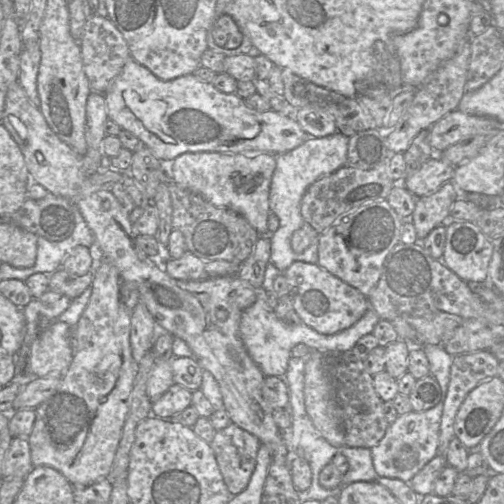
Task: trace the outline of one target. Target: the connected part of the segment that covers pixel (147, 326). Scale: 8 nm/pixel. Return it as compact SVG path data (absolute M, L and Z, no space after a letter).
M143 302L131 312L130 344L133 359L139 363L151 351L156 339L156 322Z

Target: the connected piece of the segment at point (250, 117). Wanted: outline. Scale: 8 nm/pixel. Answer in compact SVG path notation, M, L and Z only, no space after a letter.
M129 57L123 67L122 72L112 82L108 90L105 92L104 96L108 118L119 125L122 130L127 130L135 135L141 141L142 145L148 148L153 153L153 155L162 162L172 162L176 157L183 153L196 152L269 153L273 155L280 155L300 146L308 138L308 135L302 130L294 117L286 117L273 110L269 110L266 112L256 111L248 107L245 103L245 99L242 99L237 94L226 94L220 92L214 87L212 83L204 82L193 74L181 76L169 81L160 80L149 69L139 64L131 57Z

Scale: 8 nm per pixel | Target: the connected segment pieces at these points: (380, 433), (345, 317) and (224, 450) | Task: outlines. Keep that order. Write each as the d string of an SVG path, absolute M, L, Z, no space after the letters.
M352 350L323 354L327 355L335 396L342 410L345 445L373 448L384 437L389 426L383 412L383 401L374 388L373 376L366 371L364 362L352 354Z
M292 263L283 273L289 285L293 309L304 324L324 335L333 335L354 325L370 307L368 297L318 264Z
M234 423L216 431L210 446L232 496L240 494L248 486L260 445L256 436Z

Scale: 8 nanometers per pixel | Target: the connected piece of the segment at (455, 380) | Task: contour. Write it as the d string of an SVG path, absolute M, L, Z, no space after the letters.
M489 350L453 357L440 424L438 454L445 455L454 434L456 414L466 396L481 382L497 376L500 361Z

